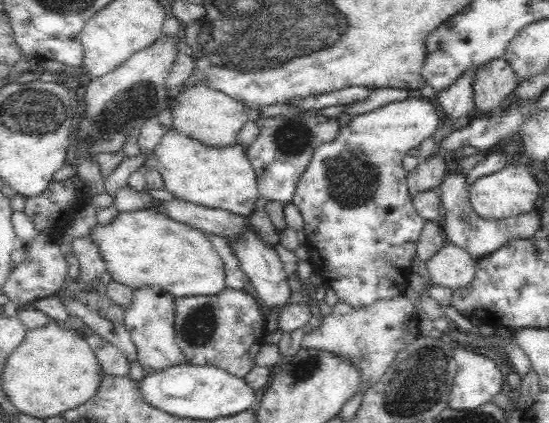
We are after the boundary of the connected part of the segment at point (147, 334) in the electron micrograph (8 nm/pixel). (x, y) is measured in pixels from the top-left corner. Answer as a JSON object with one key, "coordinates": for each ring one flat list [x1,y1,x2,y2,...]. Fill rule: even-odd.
{"coordinates":[[144,287,134,291,131,305,124,310,124,326,137,349,138,362,146,373,188,362,174,341,175,297,161,287]]}

